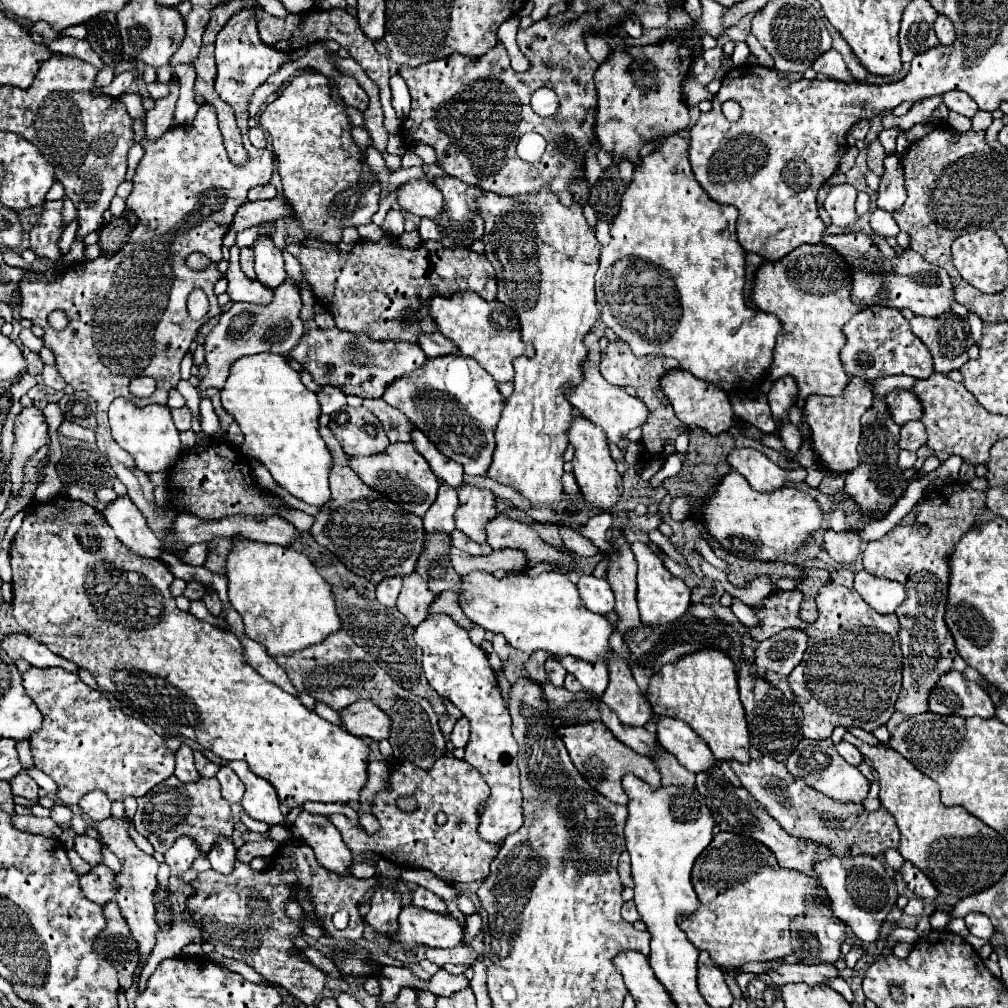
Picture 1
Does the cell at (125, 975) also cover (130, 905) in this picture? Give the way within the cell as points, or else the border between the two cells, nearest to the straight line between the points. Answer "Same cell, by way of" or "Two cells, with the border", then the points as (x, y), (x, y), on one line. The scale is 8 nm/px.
Two cells, with the border (115, 899), (123, 918), (127, 921), (131, 936), (137, 942), (138, 964), (136, 965), (136, 970)

